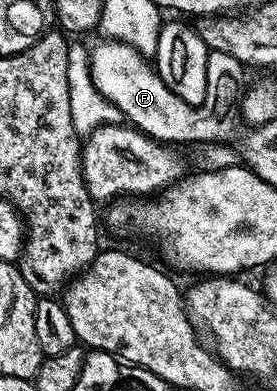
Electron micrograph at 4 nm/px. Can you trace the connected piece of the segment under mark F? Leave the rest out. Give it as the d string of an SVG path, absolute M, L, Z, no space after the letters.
M98 40L97 46L89 49L89 66L95 87L115 107L132 128L153 137L162 143L181 147L181 137L205 137L205 121L209 113L193 113L195 105L187 103L157 73L150 58L144 57L122 41Z

